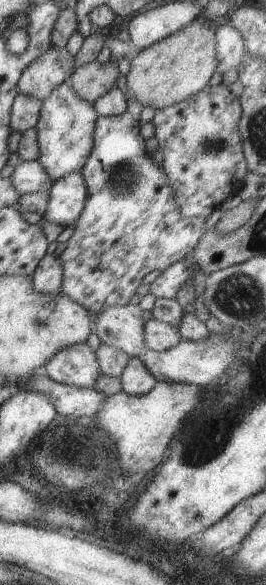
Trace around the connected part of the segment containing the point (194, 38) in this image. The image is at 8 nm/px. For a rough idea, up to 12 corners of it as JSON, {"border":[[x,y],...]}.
{"border":[[196,18],[130,60],[126,90],[164,110],[216,72],[216,26]]}

